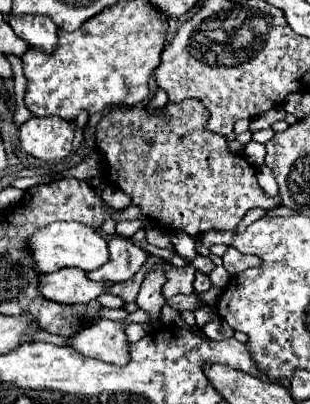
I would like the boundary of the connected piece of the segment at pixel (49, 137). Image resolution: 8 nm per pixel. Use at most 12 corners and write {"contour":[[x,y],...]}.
{"contour":[[31,117],[19,127],[21,149],[41,161],[63,161],[73,125]]}

